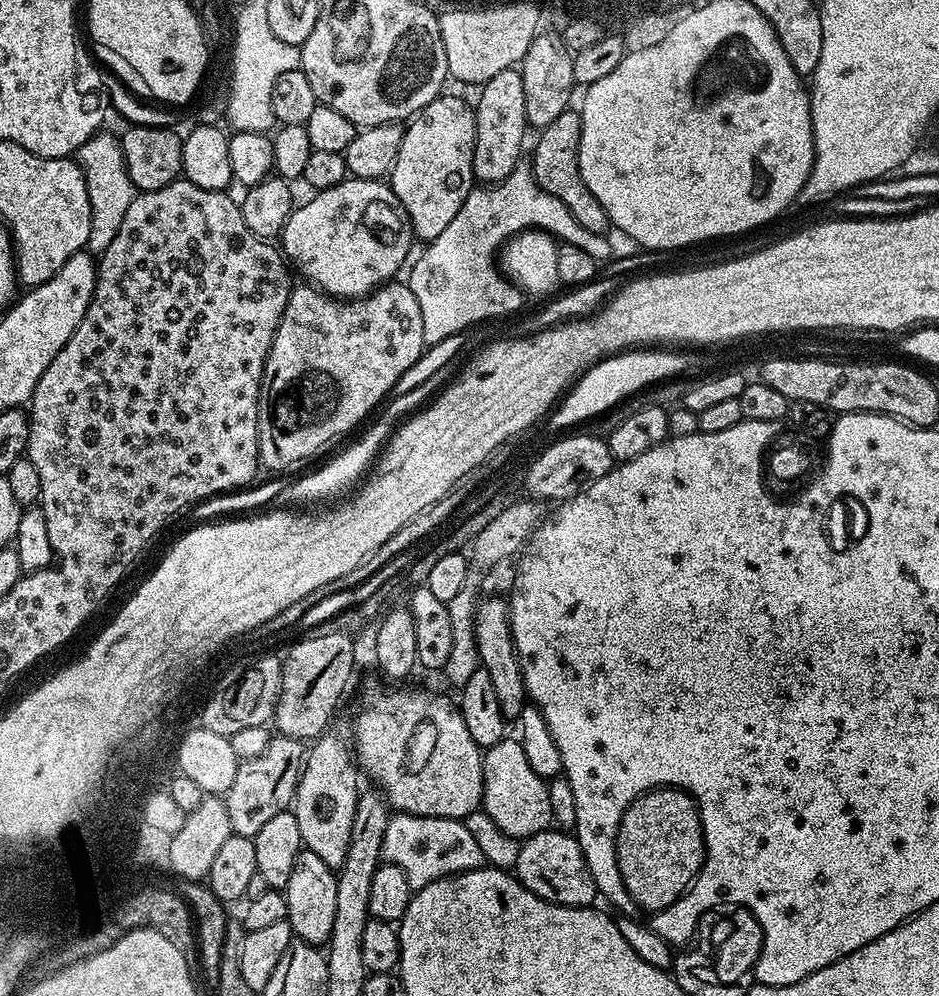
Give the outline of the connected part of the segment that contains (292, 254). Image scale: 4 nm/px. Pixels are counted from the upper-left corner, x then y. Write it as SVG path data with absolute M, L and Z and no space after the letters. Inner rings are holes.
M356 177L346 178L338 186L328 187L324 189L319 189L312 199L308 202L303 202L301 205L297 205L291 215L288 216L286 226L283 227L282 232L278 237L278 242L283 252L283 255L293 264L298 264L299 270L309 279L307 280L309 283L320 287L323 291L328 293L328 295L332 295L337 297L340 292L340 226L350 226L352 228L352 234L368 234L372 240L384 240L384 238L388 238L386 234L390 232L390 240L392 240L392 226L396 226L396 224L400 224L400 220L404 223L404 227L406 227L404 231L404 237L410 240L413 239L411 224L408 221L408 216L405 214L404 207L400 202L397 201L397 196L393 194L391 187L385 181L379 180L366 180L366 179L358 179Z

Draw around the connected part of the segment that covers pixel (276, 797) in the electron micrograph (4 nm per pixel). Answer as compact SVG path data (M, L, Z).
M273 735L270 746L258 754L258 758L241 760L234 783L222 799L226 814L230 814L230 826L237 837L254 838L270 818L289 811L296 799L296 784L300 781L301 761L306 756L306 744L289 736Z

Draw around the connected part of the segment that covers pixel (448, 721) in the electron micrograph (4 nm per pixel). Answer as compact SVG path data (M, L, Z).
M372 688L364 696L364 705L356 716L356 733L352 736L354 759L359 771L373 780L385 800L397 813L408 813L411 816L435 816L438 819L456 819L463 821L472 811L481 807L484 798L484 762L482 750L470 738L470 730L466 730L466 722L462 722L462 714L455 703L452 704L444 696L436 692L387 692L384 688Z

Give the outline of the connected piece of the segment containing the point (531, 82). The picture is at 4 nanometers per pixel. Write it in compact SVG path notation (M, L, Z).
M541 30L530 42L530 50L526 50L520 59L518 71L522 78L522 94L526 98L526 118L533 129L550 126L558 114L569 111L572 88L577 87L572 58L573 53L564 45L563 35L559 31Z

